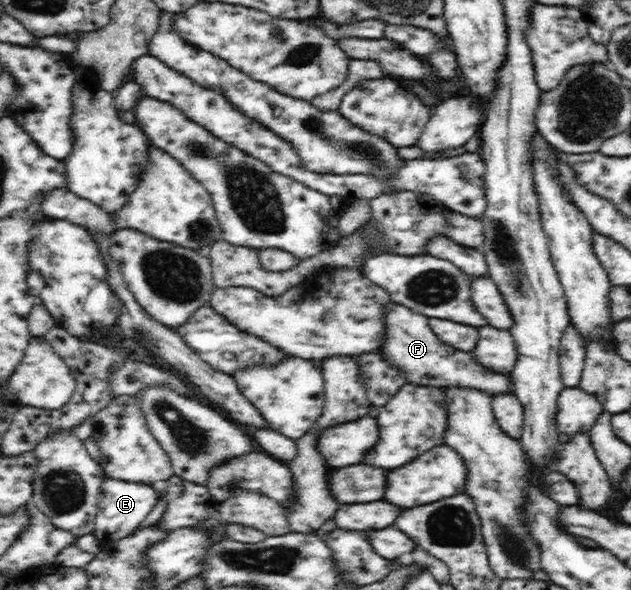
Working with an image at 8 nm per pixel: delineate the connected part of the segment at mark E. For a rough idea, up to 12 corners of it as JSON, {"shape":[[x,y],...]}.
{"shape":[[105,478],[93,535],[133,534],[160,495],[152,485]]}

